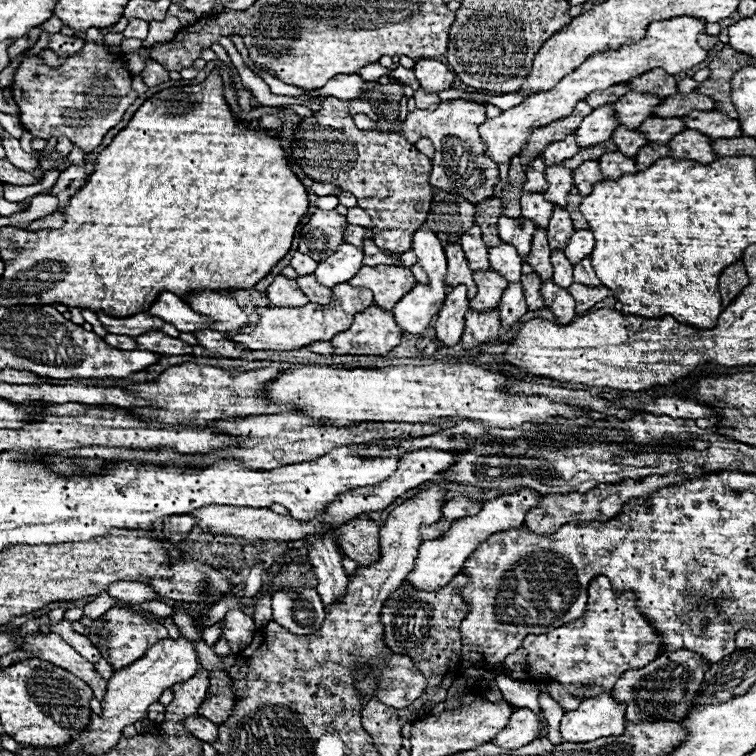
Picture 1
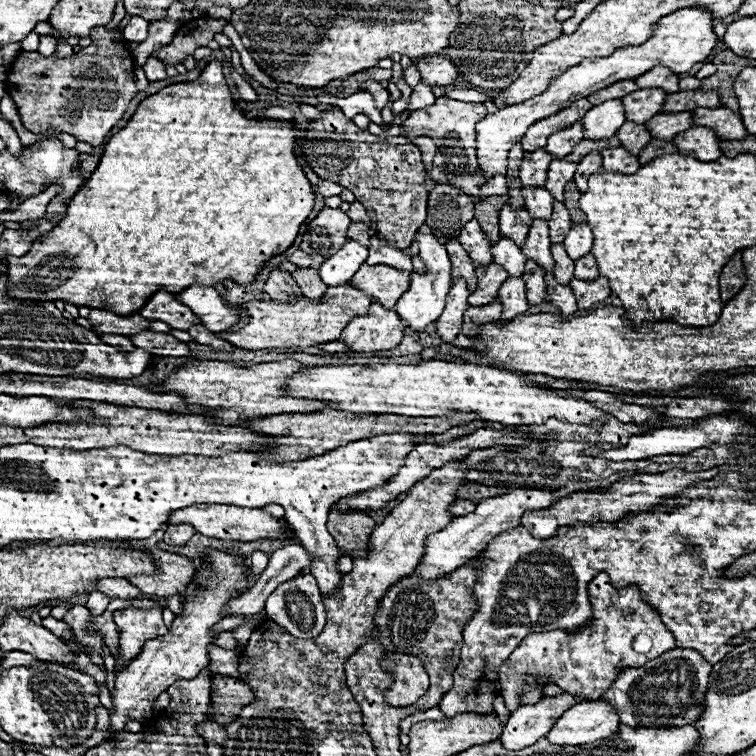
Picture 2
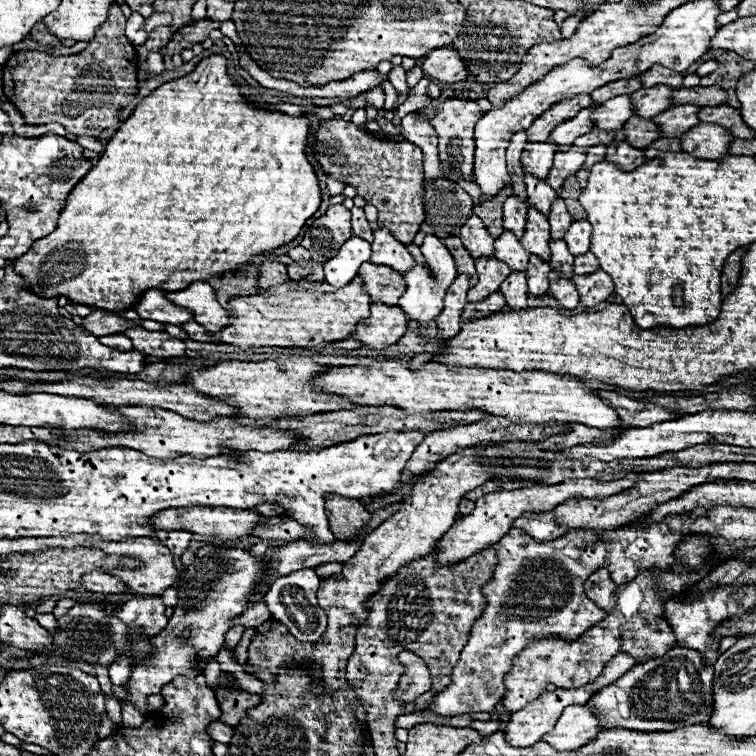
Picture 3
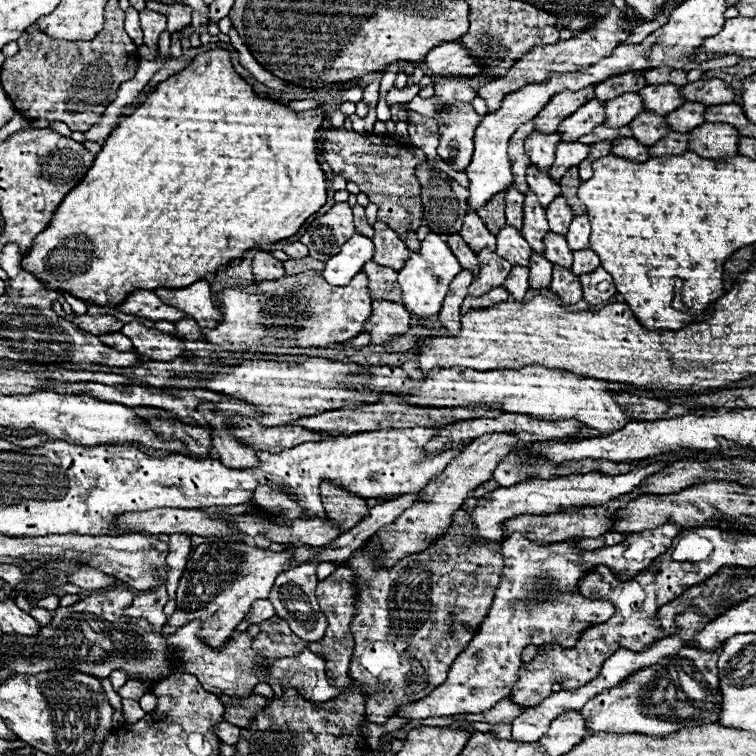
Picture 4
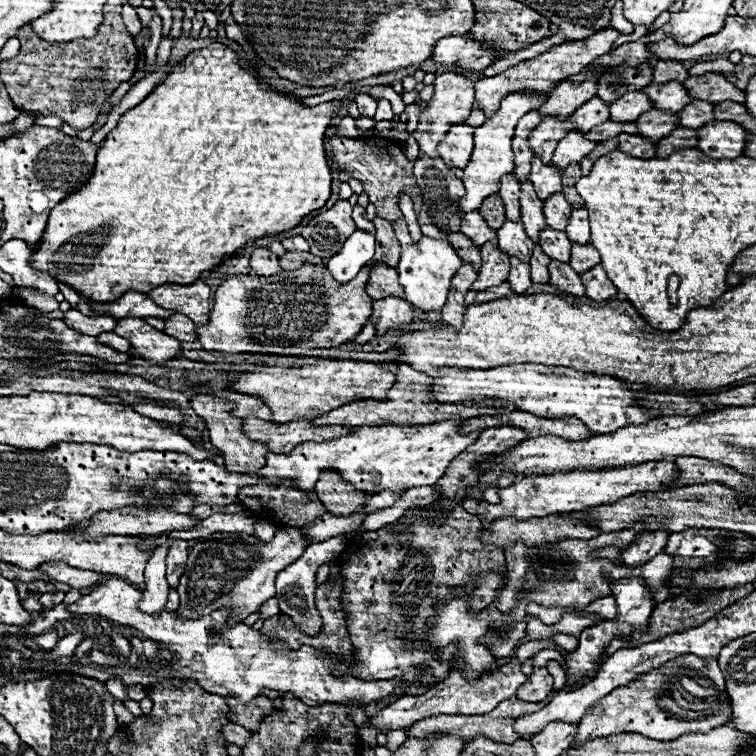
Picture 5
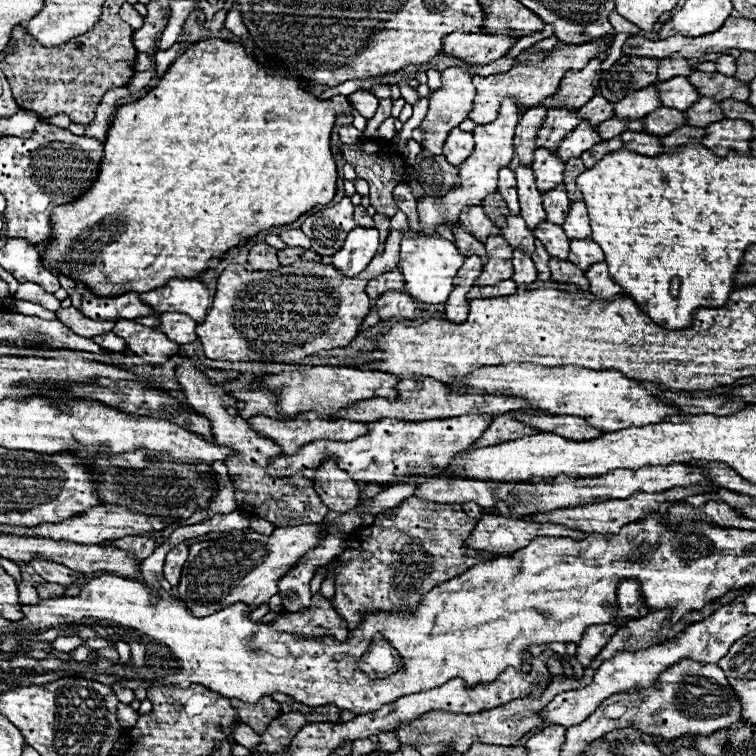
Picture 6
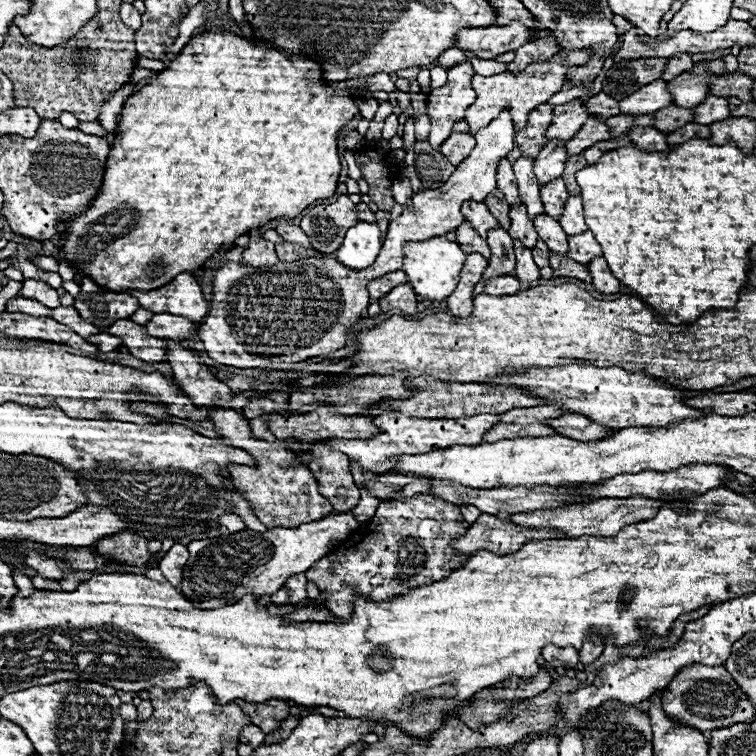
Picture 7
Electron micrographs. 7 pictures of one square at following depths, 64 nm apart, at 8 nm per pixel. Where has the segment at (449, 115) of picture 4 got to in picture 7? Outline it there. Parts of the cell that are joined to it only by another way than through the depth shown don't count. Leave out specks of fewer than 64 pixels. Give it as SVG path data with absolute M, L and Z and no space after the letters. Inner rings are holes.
M452 132L448 140L444 140L440 152L454 164L458 166L462 160L466 160L466 156L470 156L472 148L474 148L476 140L472 134L468 132Z

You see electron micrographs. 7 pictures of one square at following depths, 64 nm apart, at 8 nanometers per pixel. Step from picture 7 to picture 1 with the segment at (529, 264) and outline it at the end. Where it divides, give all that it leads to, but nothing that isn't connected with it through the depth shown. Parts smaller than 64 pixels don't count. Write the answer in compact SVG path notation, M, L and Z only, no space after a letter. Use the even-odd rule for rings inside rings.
M510 284L504 290L498 310L500 310L500 324L504 330L512 330L514 324L520 322L520 318L528 312L520 284Z

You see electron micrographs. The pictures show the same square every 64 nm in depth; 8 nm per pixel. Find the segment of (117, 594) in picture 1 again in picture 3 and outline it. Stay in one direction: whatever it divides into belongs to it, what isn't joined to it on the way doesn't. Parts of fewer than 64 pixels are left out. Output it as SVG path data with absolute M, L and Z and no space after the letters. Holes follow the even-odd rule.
M100 572L86 574L82 580L82 586L88 592L100 592L100 594L128 594L128 592L132 594L132 590L122 580L110 574L100 574Z

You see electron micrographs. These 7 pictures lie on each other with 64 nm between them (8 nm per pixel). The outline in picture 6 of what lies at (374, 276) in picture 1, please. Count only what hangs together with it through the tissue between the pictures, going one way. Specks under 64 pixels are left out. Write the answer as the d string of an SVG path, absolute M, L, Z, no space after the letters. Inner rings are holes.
M398 268L394 270L388 270L376 278L372 278L366 286L366 294L376 300L378 296L390 292L390 290L404 290L404 280L402 280L402 274L398 272Z

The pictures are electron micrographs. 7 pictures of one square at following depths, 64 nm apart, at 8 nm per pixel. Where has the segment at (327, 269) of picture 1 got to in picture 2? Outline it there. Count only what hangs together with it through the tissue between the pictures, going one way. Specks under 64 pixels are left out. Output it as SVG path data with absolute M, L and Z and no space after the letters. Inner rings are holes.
M348 240L332 258L322 262L318 274L326 286L346 284L352 280L360 264L366 262L366 258L368 258L368 248L354 240Z

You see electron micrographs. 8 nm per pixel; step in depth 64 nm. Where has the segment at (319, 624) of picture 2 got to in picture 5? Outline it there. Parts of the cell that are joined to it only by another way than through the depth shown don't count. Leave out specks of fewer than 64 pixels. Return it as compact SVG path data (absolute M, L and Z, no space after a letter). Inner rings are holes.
M342 536L338 538L332 538L328 542L312 543L304 554L286 570L282 570L278 576L276 576L276 594L274 598L278 600L278 606L280 606L280 612L290 616L292 622L306 634L306 636L316 636L320 630L322 630L322 620L320 620L320 612L316 608L315 602L315 589L316 589L316 572L320 564L324 562L330 562L336 554L344 552L346 544L342 542Z

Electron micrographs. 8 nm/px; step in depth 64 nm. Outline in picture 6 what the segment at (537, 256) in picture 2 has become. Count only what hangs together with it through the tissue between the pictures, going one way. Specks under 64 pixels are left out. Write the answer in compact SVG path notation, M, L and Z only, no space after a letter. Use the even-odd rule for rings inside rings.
M516 168L516 180L518 180L518 198L522 208L522 218L526 220L526 226L530 230L536 230L540 222L546 220L546 212L542 208L542 194L536 192L534 174L532 168Z

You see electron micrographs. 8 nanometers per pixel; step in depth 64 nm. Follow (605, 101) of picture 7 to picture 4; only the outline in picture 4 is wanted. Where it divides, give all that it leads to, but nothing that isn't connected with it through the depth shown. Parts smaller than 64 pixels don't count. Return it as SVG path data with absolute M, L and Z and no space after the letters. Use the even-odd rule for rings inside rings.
M590 100L588 106L582 106L574 116L566 118L556 132L560 132L560 140L576 140L578 136L590 132L598 124L604 122L604 106L598 100Z

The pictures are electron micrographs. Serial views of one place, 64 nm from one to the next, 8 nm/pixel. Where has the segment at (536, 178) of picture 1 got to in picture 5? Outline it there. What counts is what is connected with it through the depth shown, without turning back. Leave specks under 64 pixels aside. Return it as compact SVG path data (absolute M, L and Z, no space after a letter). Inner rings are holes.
M546 118L528 136L528 146L534 152L534 156L538 156L544 164L550 164L558 140L562 140L562 136L566 136L570 132L570 128L572 128L572 124L566 120L558 122L554 118Z

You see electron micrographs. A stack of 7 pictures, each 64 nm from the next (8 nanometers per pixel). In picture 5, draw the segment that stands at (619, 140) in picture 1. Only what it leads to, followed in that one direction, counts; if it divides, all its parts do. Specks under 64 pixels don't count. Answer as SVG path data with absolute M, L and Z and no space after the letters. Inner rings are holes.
M662 110L644 112L636 120L636 128L638 128L638 136L642 136L644 140L650 138L650 142L658 142L662 136L668 136L674 128L678 128L676 114L662 112Z

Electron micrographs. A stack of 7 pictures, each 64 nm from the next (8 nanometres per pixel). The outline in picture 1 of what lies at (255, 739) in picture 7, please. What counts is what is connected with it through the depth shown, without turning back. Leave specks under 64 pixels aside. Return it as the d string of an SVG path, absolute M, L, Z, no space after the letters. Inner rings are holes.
M188 716L182 720L182 726L202 742L214 742L218 736L218 726L202 716Z

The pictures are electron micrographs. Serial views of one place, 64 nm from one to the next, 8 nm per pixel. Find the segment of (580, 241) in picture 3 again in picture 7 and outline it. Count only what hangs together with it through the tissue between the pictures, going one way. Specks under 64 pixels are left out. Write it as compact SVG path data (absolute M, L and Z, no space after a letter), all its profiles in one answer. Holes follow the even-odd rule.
M570 196L566 206L564 206L564 214L560 218L560 224L564 228L564 232L568 236L576 236L586 232L586 222L584 222L584 210L582 210L582 198L580 196Z

